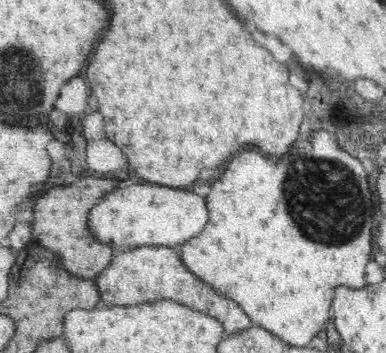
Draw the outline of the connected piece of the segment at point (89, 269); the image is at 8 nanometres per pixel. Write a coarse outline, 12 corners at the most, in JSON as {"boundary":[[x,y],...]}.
{"boundary":[[88,176],[42,193],[32,241],[94,280],[114,249],[88,213],[114,181]]}

